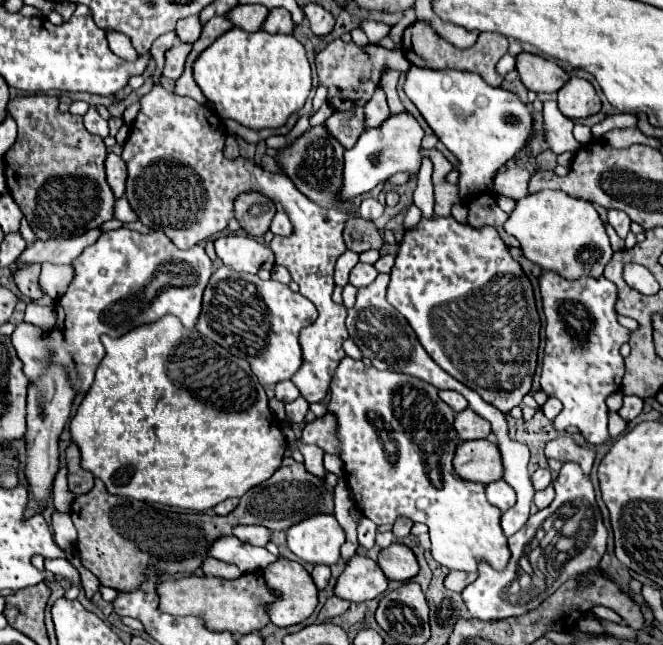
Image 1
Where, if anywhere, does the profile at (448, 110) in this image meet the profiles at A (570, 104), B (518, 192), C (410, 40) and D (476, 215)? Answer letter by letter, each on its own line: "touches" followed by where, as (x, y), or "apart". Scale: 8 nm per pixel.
A: apart
B: touches (493, 185)
C: touches (458, 70)
D: touches (478, 194)

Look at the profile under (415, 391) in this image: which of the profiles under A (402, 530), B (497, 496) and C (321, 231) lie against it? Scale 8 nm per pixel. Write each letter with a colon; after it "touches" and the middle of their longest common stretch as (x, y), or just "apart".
A: touches (405, 517)
B: touches (490, 502)
C: touches (335, 371)

